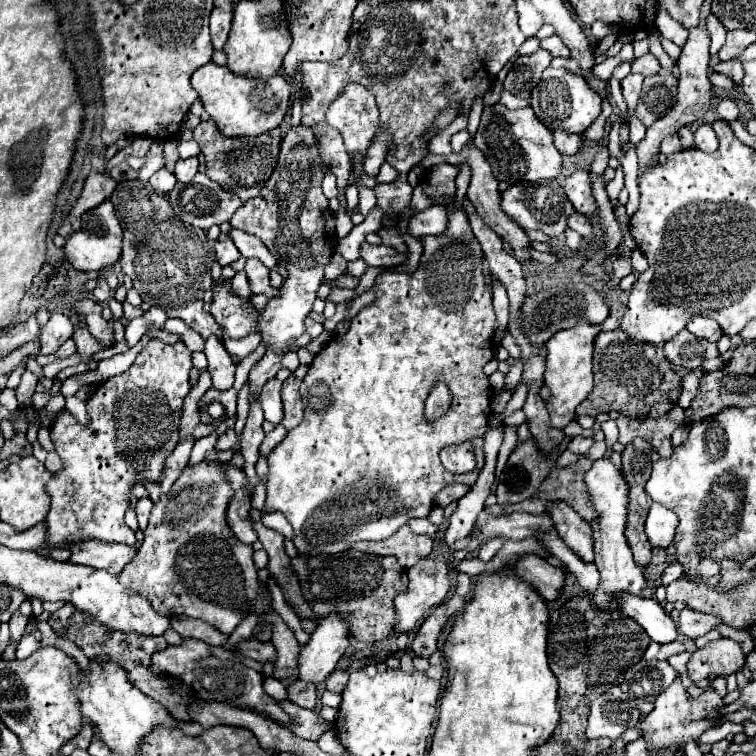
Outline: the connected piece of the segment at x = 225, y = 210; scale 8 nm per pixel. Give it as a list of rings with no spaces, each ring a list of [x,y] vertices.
[[[196,174],[188,184],[176,182],[176,186],[170,190],[168,194],[168,202],[174,208],[174,214],[196,228],[210,228],[214,224],[222,224],[228,222],[232,218],[232,214],[236,212],[236,208],[242,206],[240,198],[236,194],[226,192],[222,186],[218,186],[214,180],[210,180],[206,174]]]

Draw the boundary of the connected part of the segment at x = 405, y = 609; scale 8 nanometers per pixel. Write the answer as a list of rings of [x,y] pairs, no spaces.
[[[426,558],[426,560],[418,562],[416,566],[412,566],[408,570],[408,580],[410,582],[408,582],[406,592],[402,592],[394,598],[394,610],[396,610],[396,622],[392,628],[394,634],[406,634],[406,632],[414,630],[418,620],[426,618],[432,612],[432,608],[440,606],[446,600],[446,594],[450,590],[448,566],[440,560],[434,560],[434,558]]]

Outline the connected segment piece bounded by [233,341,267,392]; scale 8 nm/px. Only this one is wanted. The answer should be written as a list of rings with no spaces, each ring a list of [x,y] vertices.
[[[261,342],[258,348],[246,356],[236,367],[234,389],[238,392],[247,382],[250,369],[264,356],[267,346],[265,342]]]

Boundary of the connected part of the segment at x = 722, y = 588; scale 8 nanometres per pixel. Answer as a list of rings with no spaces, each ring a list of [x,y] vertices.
[[[724,560],[720,574],[722,574],[722,580],[716,586],[718,592],[730,592],[734,586],[738,586],[742,582],[750,582],[754,576],[750,570],[742,570],[740,564],[734,560]]]

